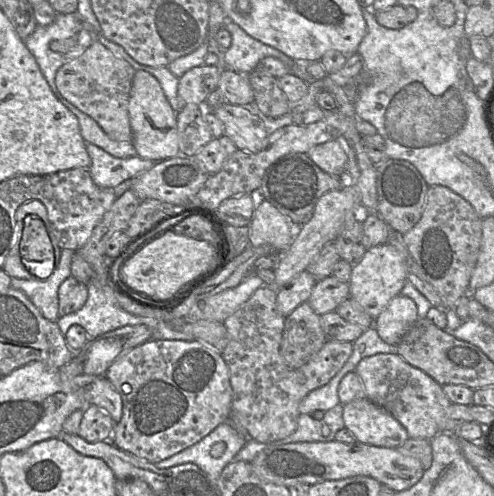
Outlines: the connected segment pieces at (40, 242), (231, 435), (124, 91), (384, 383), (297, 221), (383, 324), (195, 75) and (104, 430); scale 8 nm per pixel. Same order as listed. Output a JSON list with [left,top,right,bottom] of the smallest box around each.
[[18,214,56,280],[156,421,248,480],[55,42,135,142],[355,354,451,441],[259,153,346,228],[373,294,418,346],[179,65,223,111],[77,405,114,442]]

